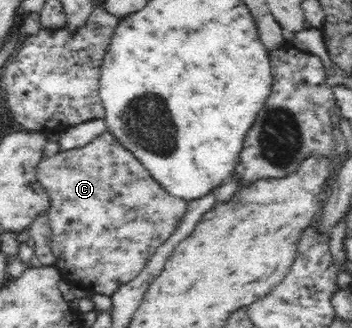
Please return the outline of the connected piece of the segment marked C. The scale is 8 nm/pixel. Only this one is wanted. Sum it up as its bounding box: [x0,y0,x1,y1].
[36,131,188,298]

